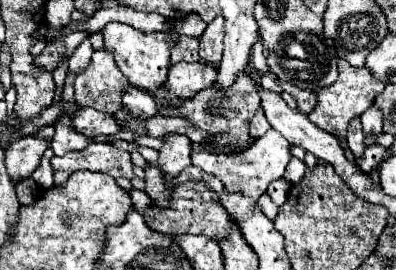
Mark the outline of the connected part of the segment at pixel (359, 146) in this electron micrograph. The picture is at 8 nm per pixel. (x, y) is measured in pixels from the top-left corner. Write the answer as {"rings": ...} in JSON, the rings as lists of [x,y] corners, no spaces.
{"rings":[[[354,117],[354,121],[350,121],[346,143],[348,143],[348,149],[354,153],[354,157],[362,157],[362,153],[364,153],[364,133],[362,133],[362,123],[360,123],[358,117]]]}

